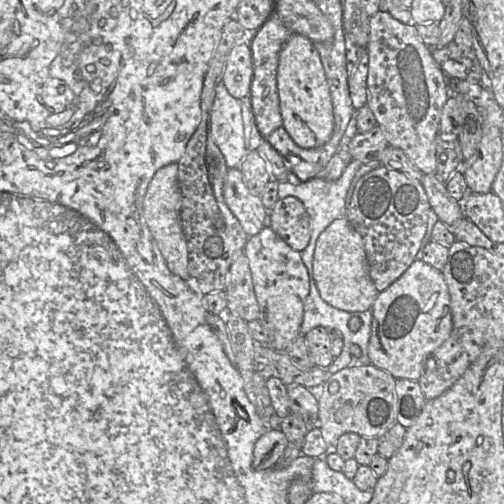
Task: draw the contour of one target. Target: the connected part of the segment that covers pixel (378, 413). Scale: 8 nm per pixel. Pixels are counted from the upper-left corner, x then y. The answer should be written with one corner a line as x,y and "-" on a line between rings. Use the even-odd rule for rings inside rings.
350,365
329,375
317,389
318,427
330,449
341,435
356,433
361,437
378,438
397,422
396,379
387,371
368,365

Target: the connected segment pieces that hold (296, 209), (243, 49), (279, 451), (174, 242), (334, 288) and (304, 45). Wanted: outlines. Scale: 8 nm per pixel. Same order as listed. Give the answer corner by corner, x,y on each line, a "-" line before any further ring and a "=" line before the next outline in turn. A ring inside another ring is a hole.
297,197
278,199
269,210
267,226
292,249
299,252
307,247
311,238
309,214
=
250,38
234,45
229,52
222,83
229,94
240,100
248,97
253,78
253,59
250,48
=
267,430
255,443
253,467
256,470
273,468
289,444
285,434
280,430
=
176,163
159,168
148,184
142,208
146,225
169,270
183,280
189,280
188,246
180,221
180,192
177,174
=
347,217
334,220
319,235
313,256
313,277
321,298
330,306
347,312
371,310
379,292
369,275
363,238
=
294,33
283,46
277,70
277,89
283,127
296,145
312,149
327,143
334,130
332,98
319,52
308,37

